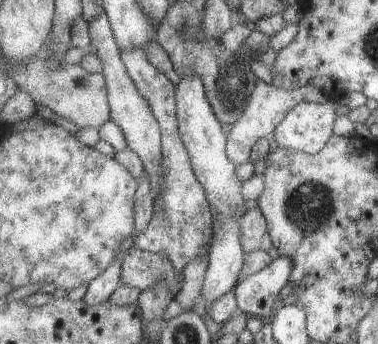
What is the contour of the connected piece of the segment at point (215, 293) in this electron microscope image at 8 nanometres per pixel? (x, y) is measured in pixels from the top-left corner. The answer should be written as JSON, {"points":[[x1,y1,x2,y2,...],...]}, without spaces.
{"points":[[200,74,182,76,177,85,175,98,177,99,180,137,186,144,196,176,208,191,209,203,215,216,214,241,212,241,212,251,210,251,212,259,210,259,202,289,204,304,214,305,224,295,235,290,240,282,240,271,244,267,246,254,240,241,242,237,240,221,247,213,246,199,242,197,243,183,236,175,238,165,226,153,227,133,224,133,222,121,208,101,203,77]]}

